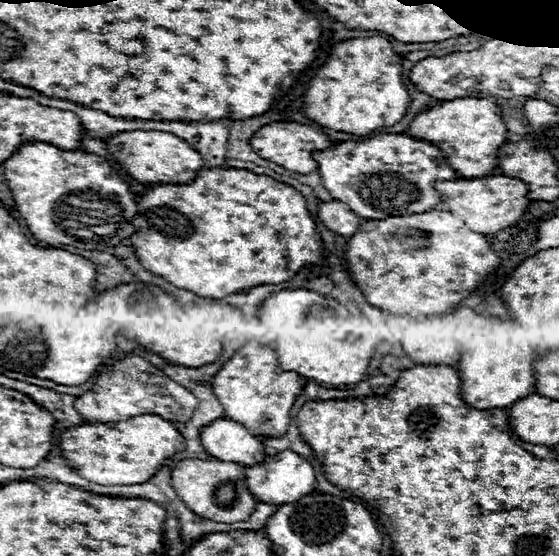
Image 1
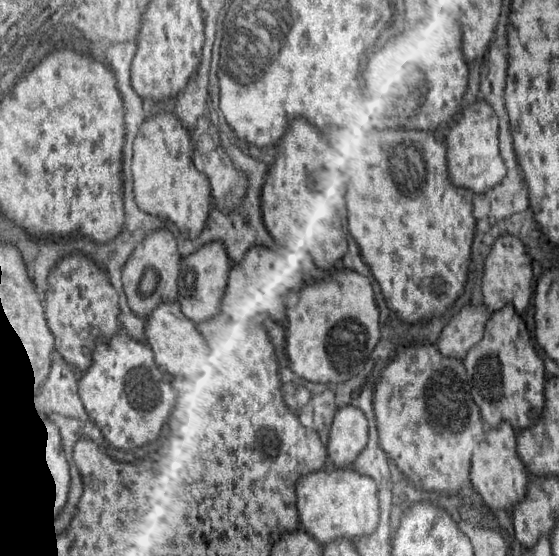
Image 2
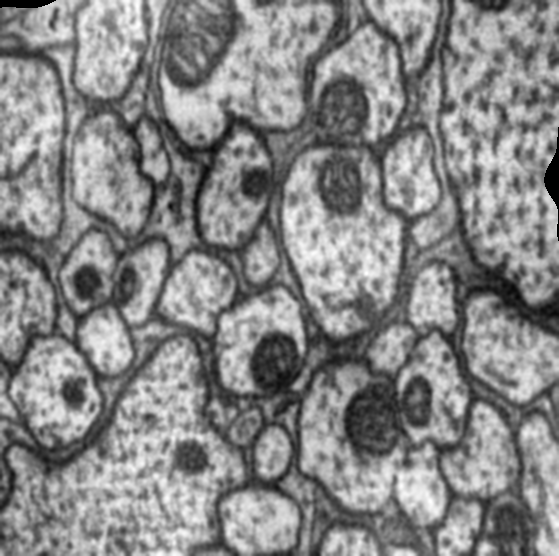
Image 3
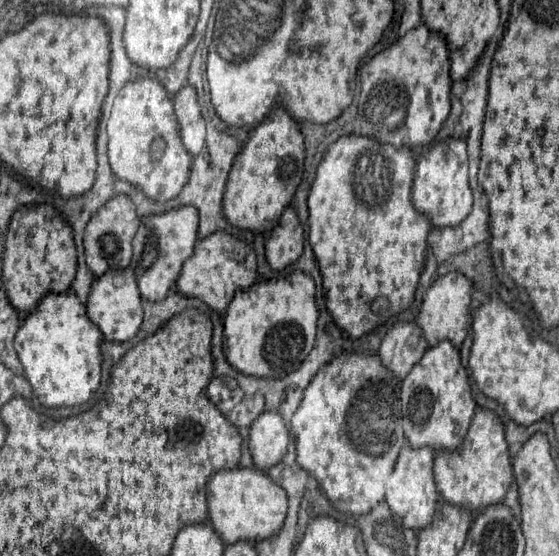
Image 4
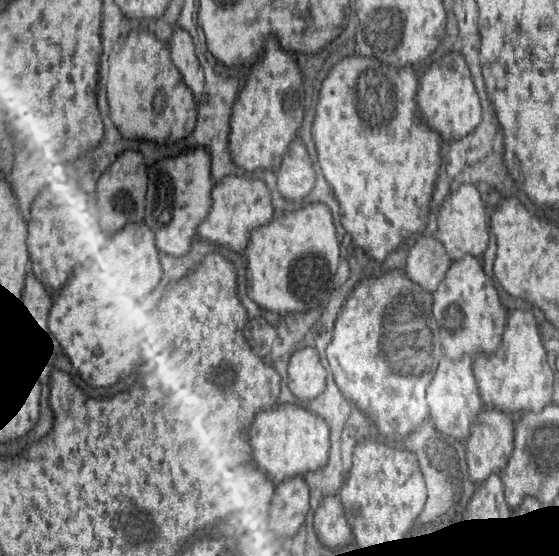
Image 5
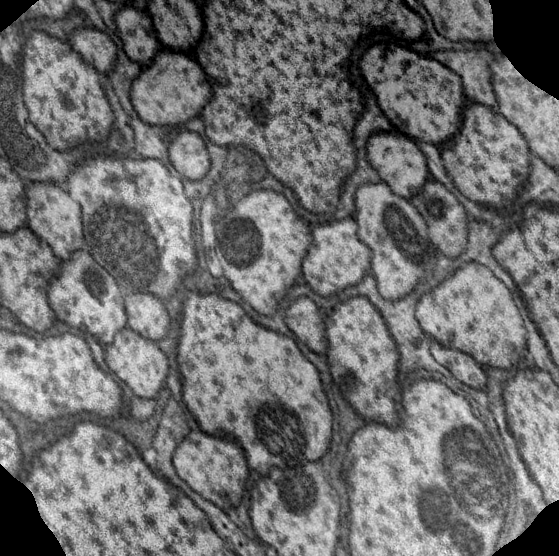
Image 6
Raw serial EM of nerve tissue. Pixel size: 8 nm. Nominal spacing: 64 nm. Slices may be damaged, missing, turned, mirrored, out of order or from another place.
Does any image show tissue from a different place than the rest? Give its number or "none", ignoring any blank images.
none

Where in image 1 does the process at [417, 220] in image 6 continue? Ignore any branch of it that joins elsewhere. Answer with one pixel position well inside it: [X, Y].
[227, 439]

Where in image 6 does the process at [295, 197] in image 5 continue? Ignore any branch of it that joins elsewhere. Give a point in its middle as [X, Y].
[304, 320]

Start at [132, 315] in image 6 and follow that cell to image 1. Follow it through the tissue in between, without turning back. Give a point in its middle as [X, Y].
[337, 215]

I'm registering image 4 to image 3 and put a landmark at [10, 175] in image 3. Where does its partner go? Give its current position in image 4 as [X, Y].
[47, 129]

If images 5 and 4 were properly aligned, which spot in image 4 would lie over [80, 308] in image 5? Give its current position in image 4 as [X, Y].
[44, 330]

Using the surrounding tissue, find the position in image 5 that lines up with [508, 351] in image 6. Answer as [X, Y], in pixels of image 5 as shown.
[137, 41]

